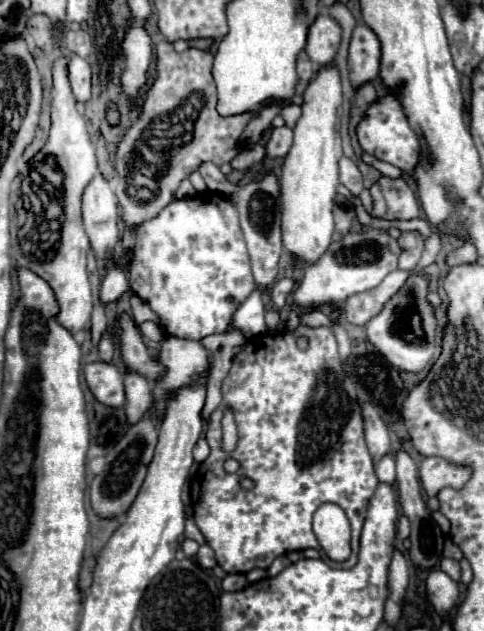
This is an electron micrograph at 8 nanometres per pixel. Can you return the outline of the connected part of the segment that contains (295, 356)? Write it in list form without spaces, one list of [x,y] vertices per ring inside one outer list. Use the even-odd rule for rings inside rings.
[[[300,326],[292,334],[268,332],[250,338],[244,344],[244,350],[234,356],[232,368],[222,382],[222,402],[208,420],[206,440],[210,444],[210,456],[204,460],[204,464],[200,464],[196,478],[190,486],[190,494],[194,522],[204,534],[206,542],[216,552],[216,562],[224,568],[224,572],[246,574],[254,568],[266,570],[274,562],[274,558],[292,550],[320,550],[320,544],[312,532],[312,514],[324,502],[338,504],[346,510],[352,524],[352,554],[346,562],[332,562],[324,552],[320,552],[322,560],[332,568],[352,568],[358,562],[360,530],[366,518],[368,500],[374,494],[378,478],[372,468],[372,456],[364,442],[364,424],[360,416],[356,388],[342,370],[338,344],[328,328]],[[300,336],[308,338],[306,350],[300,350],[296,346],[296,340]],[[228,406],[234,412],[238,428],[238,446],[234,452],[222,450],[220,422]],[[228,458],[236,458],[240,462],[240,470],[236,474],[224,472],[224,462]],[[242,478],[250,478],[254,482],[254,488],[242,488]]]

